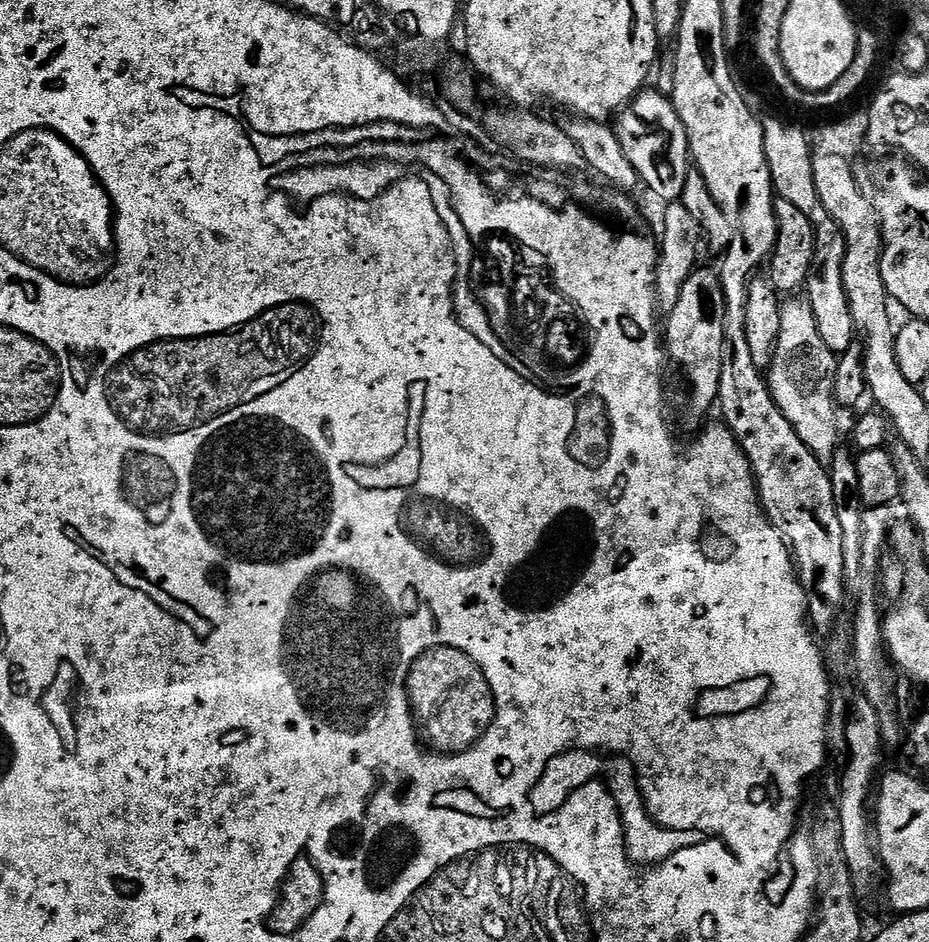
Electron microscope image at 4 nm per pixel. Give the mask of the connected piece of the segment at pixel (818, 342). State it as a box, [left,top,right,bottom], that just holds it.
[767,299,838,458]

